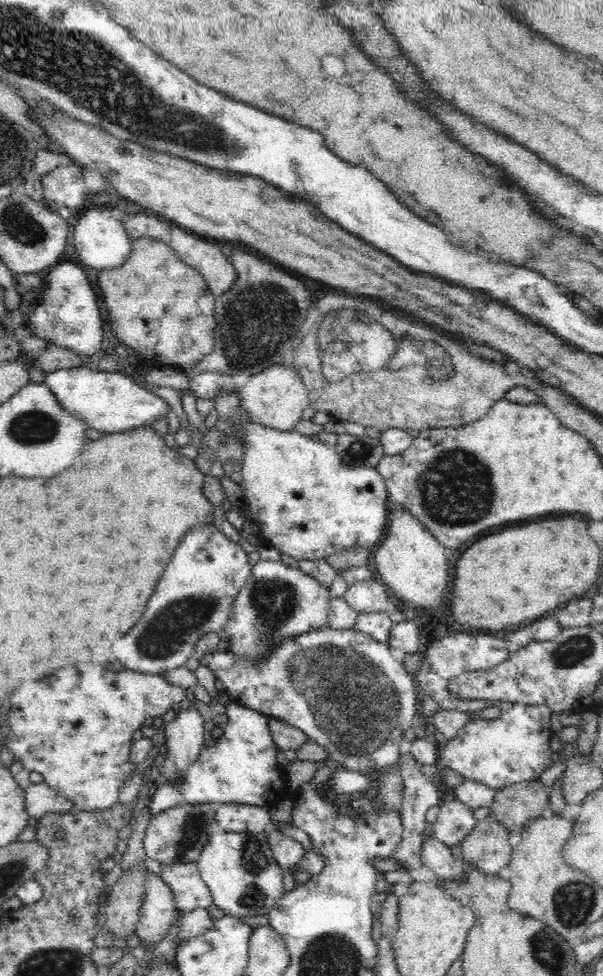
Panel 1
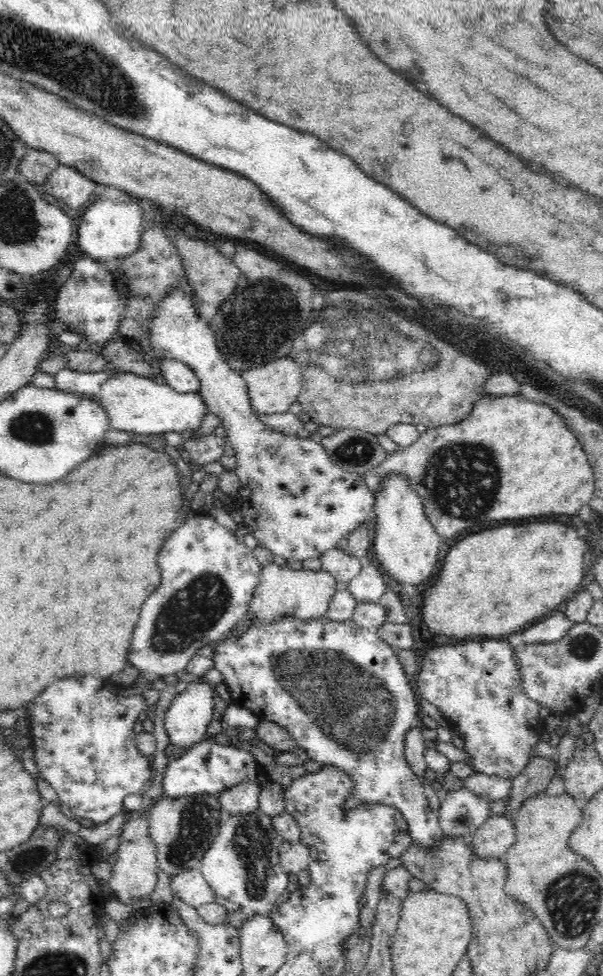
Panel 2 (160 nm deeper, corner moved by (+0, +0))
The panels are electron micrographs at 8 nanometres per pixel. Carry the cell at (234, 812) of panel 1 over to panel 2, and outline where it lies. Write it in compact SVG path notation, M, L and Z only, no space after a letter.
M246 779L230 788L225 788L219 795L221 806L221 821L225 821L228 816L235 814L248 814L259 809L260 788Z

